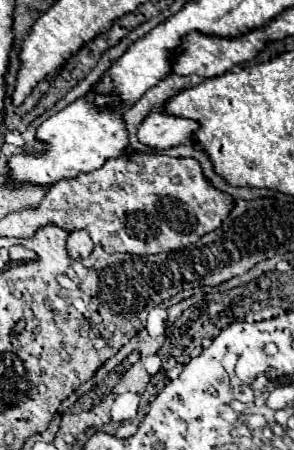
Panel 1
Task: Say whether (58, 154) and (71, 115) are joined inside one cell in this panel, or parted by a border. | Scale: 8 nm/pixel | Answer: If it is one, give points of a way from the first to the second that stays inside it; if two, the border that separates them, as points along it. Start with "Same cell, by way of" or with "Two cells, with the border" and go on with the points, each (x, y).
Same cell, by way of (60, 147)

